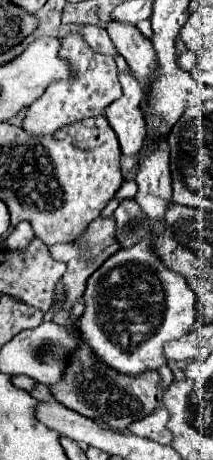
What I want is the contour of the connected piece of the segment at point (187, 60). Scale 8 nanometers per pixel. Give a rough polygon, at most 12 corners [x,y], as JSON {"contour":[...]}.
{"contour":[[183,51],[177,63],[183,71],[195,67],[197,55],[193,51]]}

